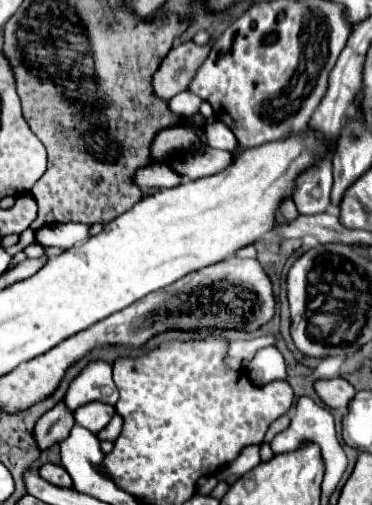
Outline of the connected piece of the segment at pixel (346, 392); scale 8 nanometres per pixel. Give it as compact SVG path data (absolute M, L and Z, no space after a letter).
M329 379L329 381L317 381L315 391L321 397L321 401L329 409L341 409L347 407L349 401L355 397L355 389L345 379Z

